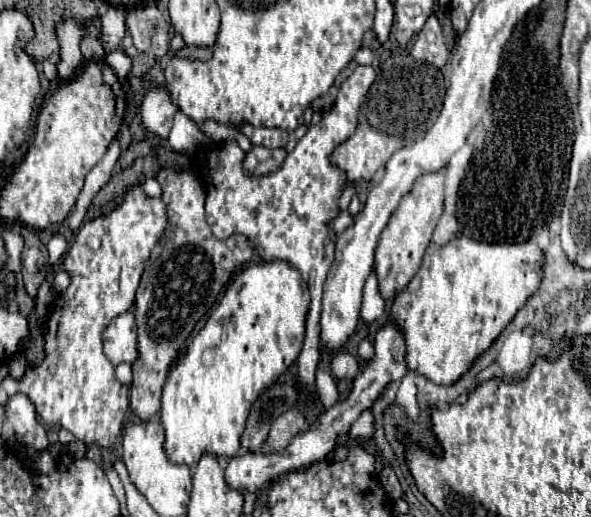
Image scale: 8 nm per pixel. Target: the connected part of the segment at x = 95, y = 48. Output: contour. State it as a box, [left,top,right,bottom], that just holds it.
[80,38,104,60]

